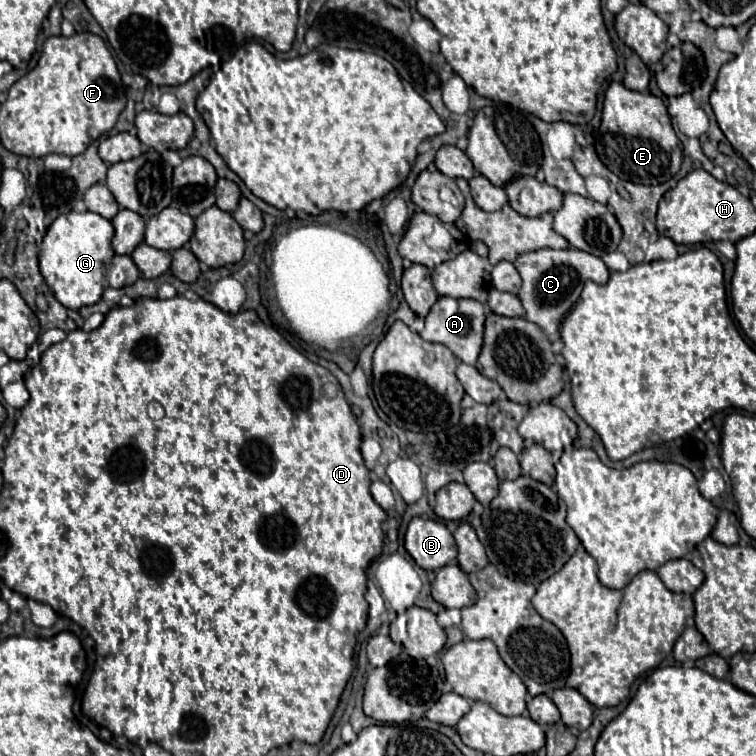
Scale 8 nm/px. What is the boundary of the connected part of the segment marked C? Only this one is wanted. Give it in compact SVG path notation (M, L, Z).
M542 248L542 250L532 250L532 252L522 252L516 258L514 266L522 276L522 288L516 296L520 298L520 302L526 310L524 318L528 322L538 324L550 342L560 338L562 318L578 300L578 296L584 288L584 282L592 280L596 284L606 284L608 276L610 276L606 264L598 256L592 256L592 254L576 250L576 248L566 248L566 250Z

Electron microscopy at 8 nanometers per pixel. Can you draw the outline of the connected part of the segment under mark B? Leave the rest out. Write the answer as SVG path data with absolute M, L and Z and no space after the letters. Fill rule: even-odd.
M412 518L404 534L404 548L424 570L438 570L456 560L456 542L436 520Z

